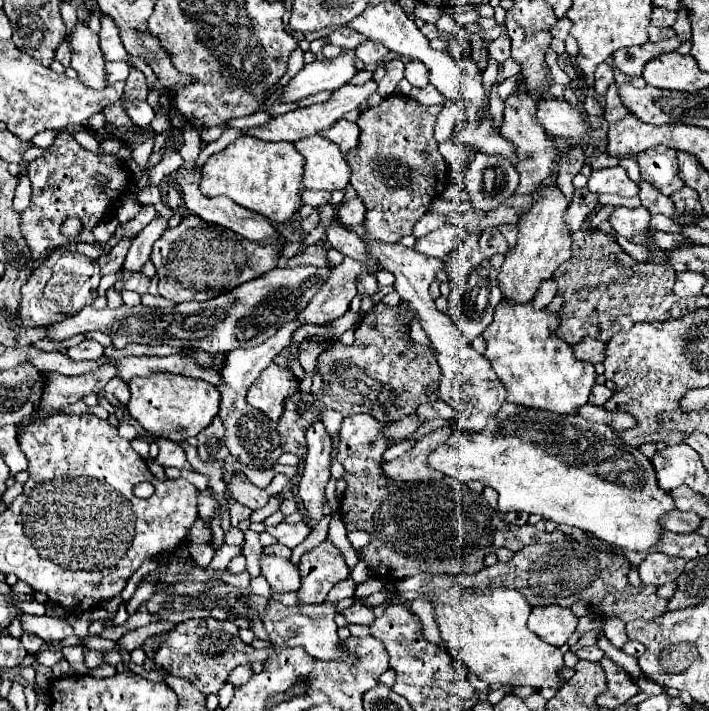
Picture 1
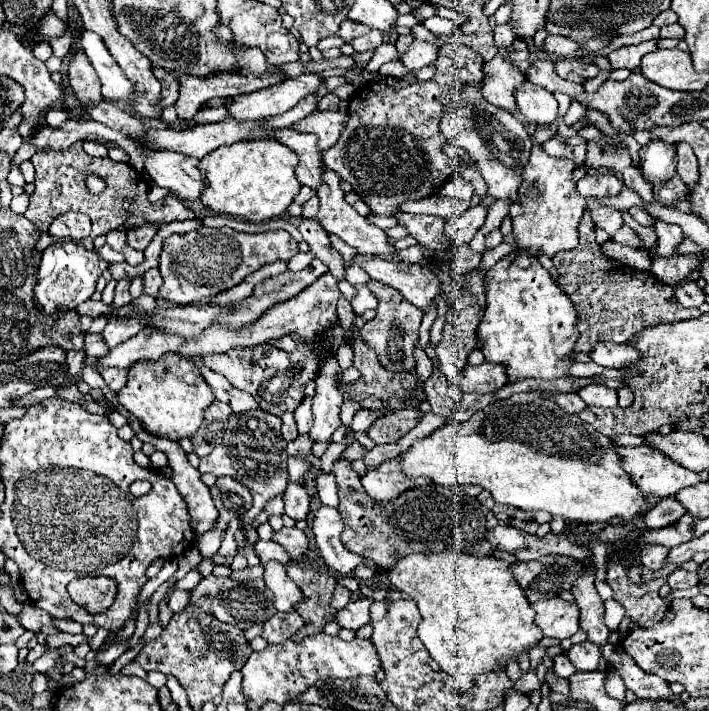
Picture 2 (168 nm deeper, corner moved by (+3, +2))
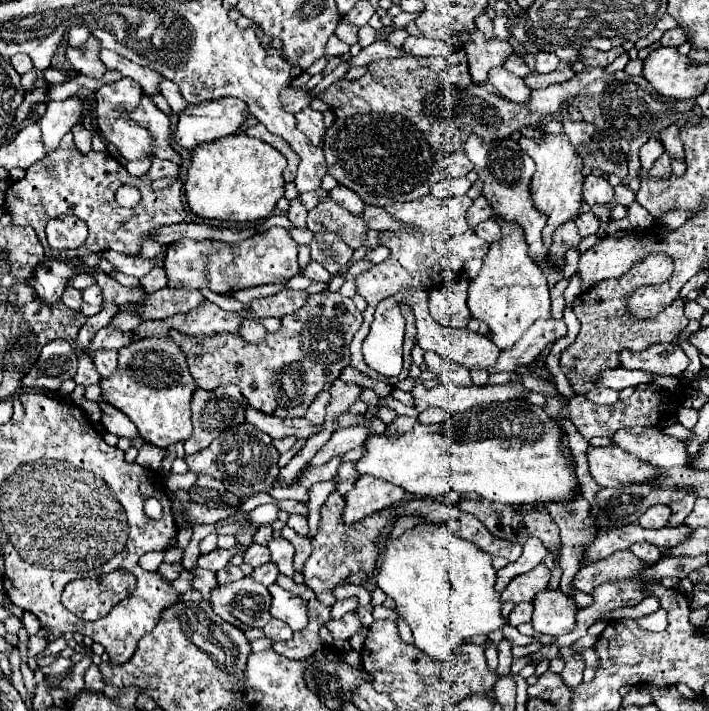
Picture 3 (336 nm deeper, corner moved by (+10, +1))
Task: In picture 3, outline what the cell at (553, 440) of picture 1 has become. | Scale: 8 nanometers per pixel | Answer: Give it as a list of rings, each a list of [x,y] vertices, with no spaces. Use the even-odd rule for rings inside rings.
[[[524,399],[504,401],[468,409],[450,417],[444,423],[424,425],[416,423],[410,431],[402,435],[370,435],[364,441],[364,455],[354,461],[360,475],[368,473],[372,477],[394,483],[416,497],[444,499],[448,491],[458,493],[478,493],[486,501],[524,505],[524,503],[568,503],[578,493],[578,479],[568,467],[564,455],[560,453],[560,429],[542,407],[530,405]]]

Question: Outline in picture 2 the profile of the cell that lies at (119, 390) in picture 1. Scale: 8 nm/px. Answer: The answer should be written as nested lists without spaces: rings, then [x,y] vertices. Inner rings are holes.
[[[107,368],[105,372],[101,372],[105,384],[113,390],[113,392],[119,392],[125,382],[127,382],[127,370],[119,370],[119,368]]]

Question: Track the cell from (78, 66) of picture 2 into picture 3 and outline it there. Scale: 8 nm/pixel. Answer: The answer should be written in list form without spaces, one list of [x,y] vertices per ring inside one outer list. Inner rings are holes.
[[[62,101],[62,103],[48,103],[48,111],[44,117],[38,117],[42,141],[46,151],[50,153],[56,149],[60,139],[80,121],[82,117],[82,103],[76,101]]]

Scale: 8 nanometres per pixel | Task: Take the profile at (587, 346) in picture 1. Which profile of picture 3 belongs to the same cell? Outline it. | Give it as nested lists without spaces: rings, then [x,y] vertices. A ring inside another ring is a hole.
[[[656,343],[642,353],[622,351],[620,361],[624,369],[642,369],[656,375],[674,377],[680,377],[690,365],[690,359],[686,357],[678,343]]]

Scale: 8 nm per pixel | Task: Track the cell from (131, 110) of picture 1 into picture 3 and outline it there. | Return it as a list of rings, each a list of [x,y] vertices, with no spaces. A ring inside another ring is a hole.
[[[72,27],[72,29],[68,31],[68,43],[70,43],[72,47],[82,45],[88,37],[90,37],[90,33],[88,33],[88,29],[84,29],[84,27]]]

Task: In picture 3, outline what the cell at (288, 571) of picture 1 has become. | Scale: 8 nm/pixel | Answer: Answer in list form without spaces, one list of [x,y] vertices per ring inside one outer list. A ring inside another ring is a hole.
[[[272,585],[268,589],[272,595],[272,609],[270,609],[272,617],[286,621],[292,627],[292,631],[304,629],[308,625],[306,601],[290,591],[284,591],[280,585]]]

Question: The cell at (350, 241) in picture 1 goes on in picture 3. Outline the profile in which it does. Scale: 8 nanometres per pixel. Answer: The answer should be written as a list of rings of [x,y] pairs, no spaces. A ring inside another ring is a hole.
[[[404,291],[404,293],[396,295],[396,299],[408,303],[414,309],[416,327],[418,327],[418,345],[424,351],[438,353],[440,357],[444,357],[448,361],[454,361],[454,363],[460,363],[466,369],[484,369],[484,371],[492,369],[492,365],[496,363],[496,359],[500,355],[500,349],[496,349],[496,345],[492,345],[492,341],[478,331],[470,331],[466,327],[450,329],[450,327],[444,327],[444,325],[436,323],[428,313],[428,291]]]

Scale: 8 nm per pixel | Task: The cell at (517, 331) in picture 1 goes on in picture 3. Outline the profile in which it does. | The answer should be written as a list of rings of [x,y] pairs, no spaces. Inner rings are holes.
[[[508,221],[506,225],[502,225],[500,241],[494,241],[490,245],[480,273],[470,281],[468,309],[474,319],[488,323],[492,341],[502,351],[510,349],[522,337],[524,327],[534,325],[534,321],[542,317],[550,319],[548,281],[540,267],[528,257],[524,229],[518,223]]]

